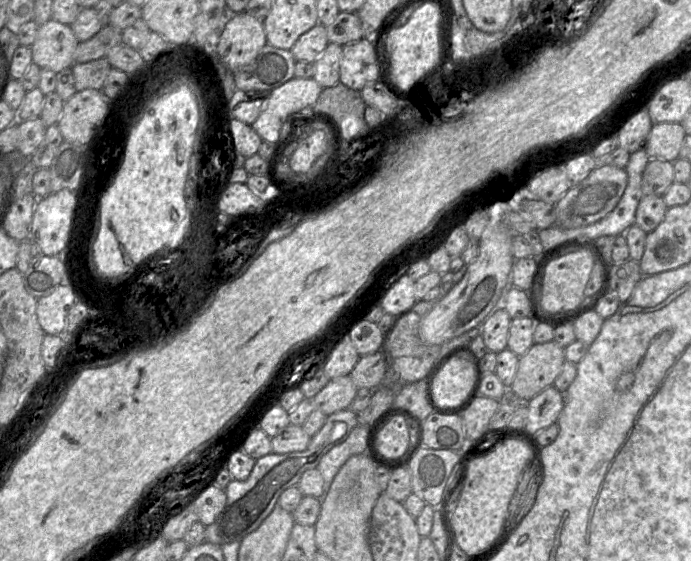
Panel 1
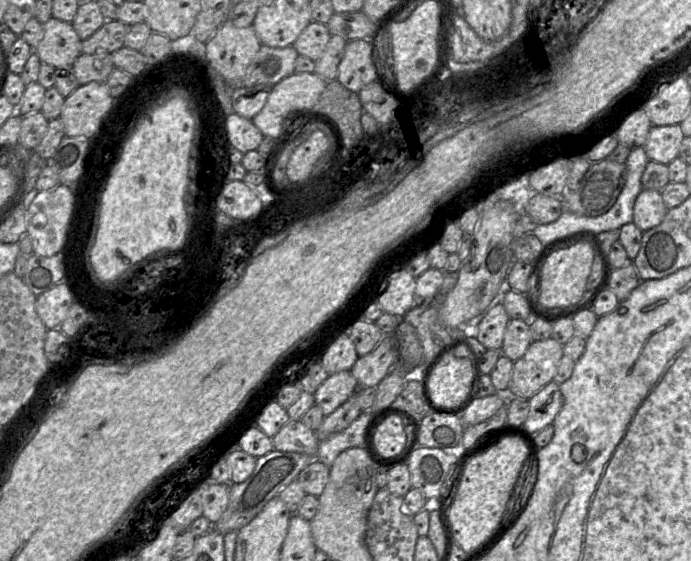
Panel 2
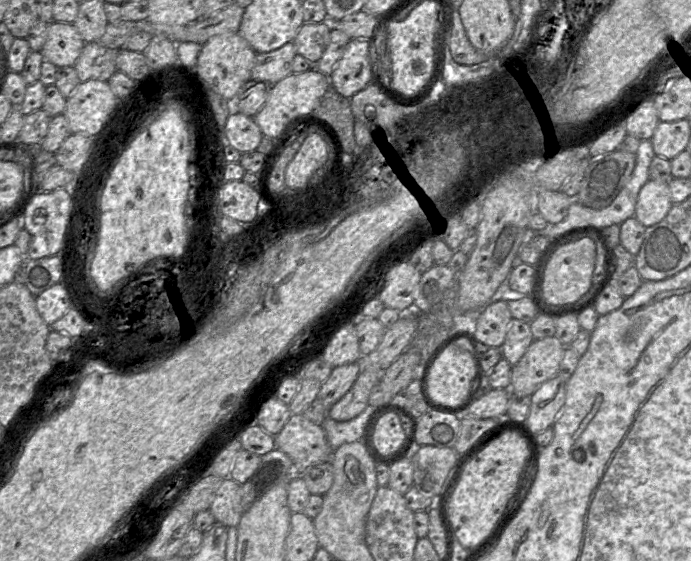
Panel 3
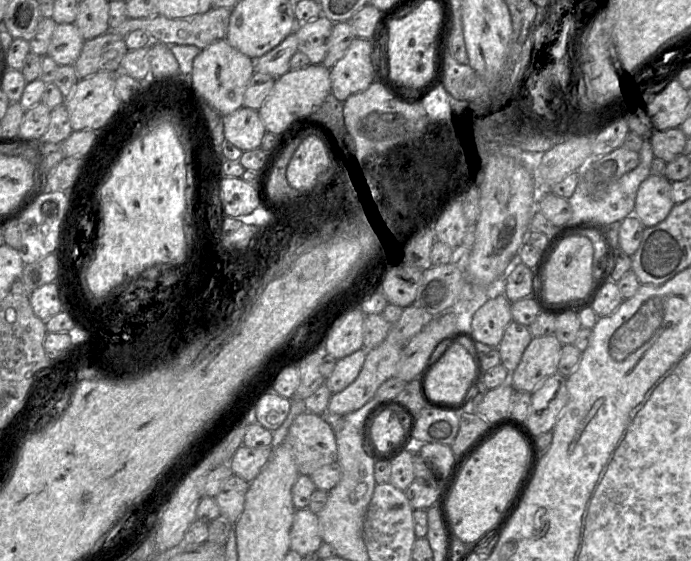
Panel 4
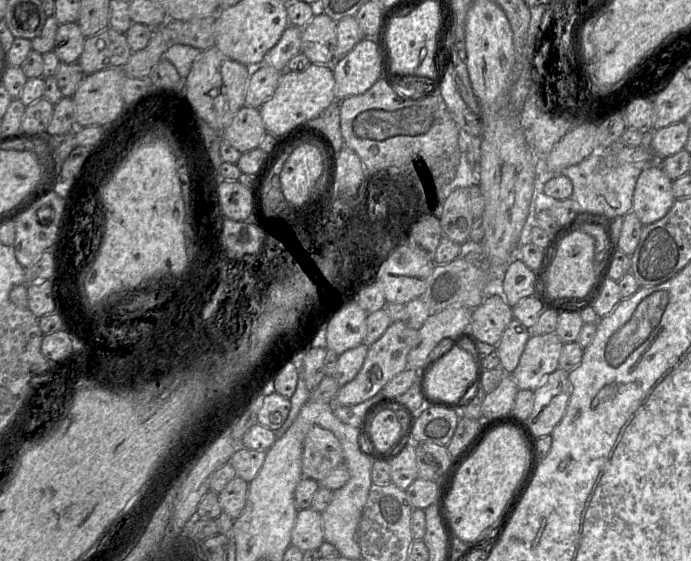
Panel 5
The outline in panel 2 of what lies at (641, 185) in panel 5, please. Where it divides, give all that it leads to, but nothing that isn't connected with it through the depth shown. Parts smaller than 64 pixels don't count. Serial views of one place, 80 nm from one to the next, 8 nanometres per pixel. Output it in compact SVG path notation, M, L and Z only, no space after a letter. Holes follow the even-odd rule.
M642 189L633 210L633 223L642 231L658 226L667 213L661 191Z

